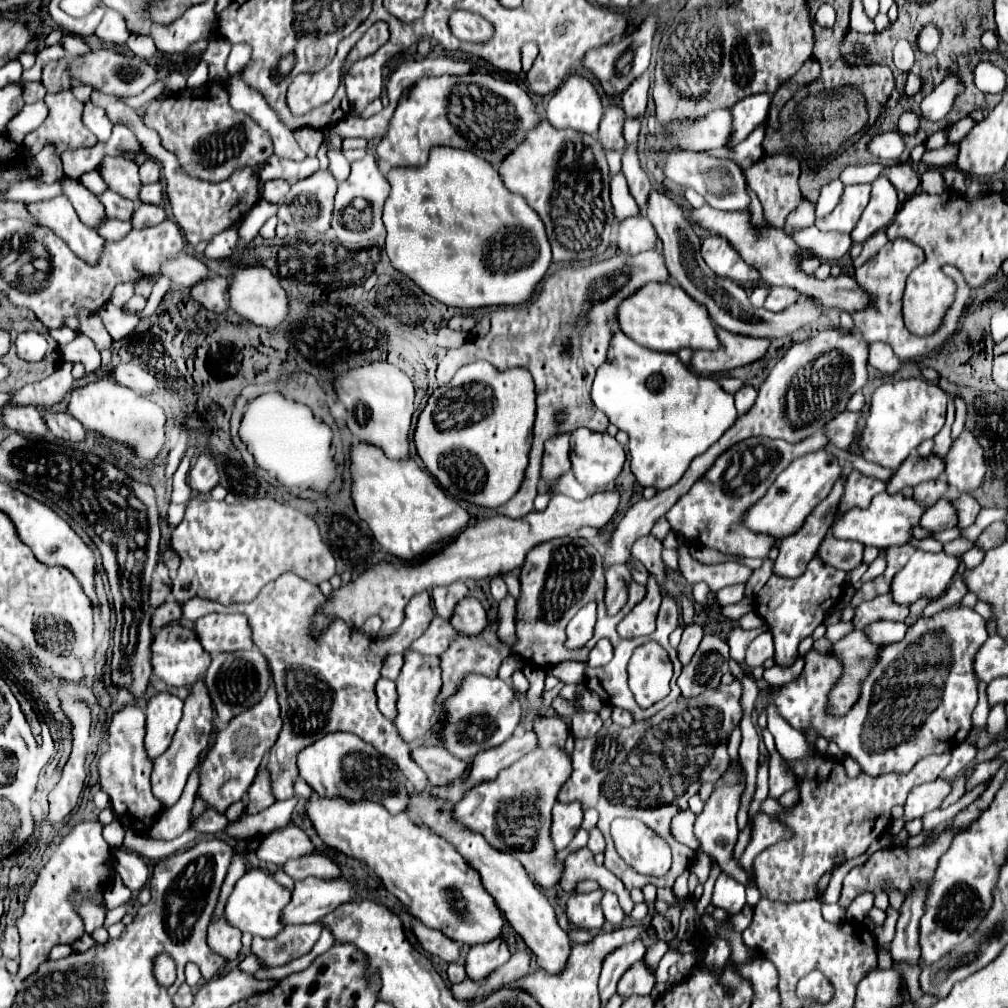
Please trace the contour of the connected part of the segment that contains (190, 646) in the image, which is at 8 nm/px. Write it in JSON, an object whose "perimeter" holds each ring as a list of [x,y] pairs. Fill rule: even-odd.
{"perimeter":[[[181,625],[181,635],[175,633],[175,627],[163,627],[157,631],[155,641],[153,641],[153,657],[151,657],[151,665],[153,665],[153,673],[163,679],[165,683],[169,683],[169,687],[191,687],[195,685],[199,679],[205,677],[205,671],[211,665],[211,655],[201,647],[199,637],[193,629],[187,629]]]}

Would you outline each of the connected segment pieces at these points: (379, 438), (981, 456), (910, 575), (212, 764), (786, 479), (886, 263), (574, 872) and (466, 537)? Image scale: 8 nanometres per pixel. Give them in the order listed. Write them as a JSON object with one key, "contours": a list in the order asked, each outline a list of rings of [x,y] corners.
{"contours":[[[[387,361],[369,363],[363,369],[353,369],[335,379],[335,389],[341,403],[347,407],[349,431],[357,443],[369,443],[379,449],[389,459],[409,459],[409,431],[415,413],[415,387],[413,382],[399,367]]],[[[965,427],[961,431],[945,457],[945,463],[945,481],[949,487],[955,487],[959,493],[973,493],[981,487],[987,471],[987,457],[975,429]]],[[[917,551],[893,577],[891,595],[897,605],[911,607],[917,599],[937,599],[951,583],[959,561],[945,553]]],[[[273,685],[265,693],[265,697],[251,707],[249,711],[237,715],[235,719],[229,721],[225,729],[217,733],[217,739],[213,747],[209,749],[203,767],[201,767],[201,785],[197,795],[209,801],[211,807],[217,807],[221,813],[235,803],[241,801],[249,785],[253,783],[253,777],[265,757],[265,753],[273,747],[281,731],[281,717],[279,717],[279,705],[277,705],[277,695]]],[[[815,451],[815,453],[807,453],[799,459],[795,459],[775,479],[775,483],[767,489],[767,493],[745,511],[741,525],[747,527],[749,531],[753,529],[753,533],[769,535],[775,541],[789,537],[791,533],[801,529],[801,525],[805,523],[809,513],[829,495],[829,489],[833,487],[837,473],[841,473],[841,465],[839,465],[837,457],[833,457],[827,451]]],[[[897,237],[893,241],[887,241],[885,249],[881,249],[877,255],[873,255],[869,261],[865,261],[859,269],[855,269],[855,279],[859,281],[859,285],[873,297],[873,305],[871,309],[865,309],[861,313],[855,313],[853,315],[853,321],[855,325],[861,329],[861,333],[865,333],[865,339],[867,341],[885,341],[893,347],[893,353],[901,359],[901,361],[915,361],[927,353],[931,353],[935,347],[939,347],[945,337],[949,337],[951,333],[955,333],[959,329],[959,321],[961,321],[961,315],[967,307],[967,301],[969,301],[969,285],[965,285],[965,279],[961,277],[961,273],[957,273],[957,269],[953,269],[951,265],[943,265],[943,273],[947,277],[951,277],[957,285],[957,295],[955,295],[955,309],[949,309],[945,313],[945,319],[943,319],[943,325],[927,335],[927,337],[917,337],[913,335],[903,319],[901,319],[901,299],[903,299],[903,291],[905,291],[905,281],[909,277],[909,273],[919,267],[921,263],[925,261],[925,253],[921,247],[917,247],[913,241],[909,239],[903,239],[903,237]]],[[[584,847],[575,853],[571,853],[567,859],[565,859],[565,865],[563,865],[563,873],[561,873],[561,889],[565,893],[575,893],[575,887],[579,881],[585,881],[585,879],[593,879],[597,881],[603,889],[609,889],[613,893],[617,893],[619,901],[621,901],[621,907],[623,911],[629,915],[631,909],[633,909],[633,901],[629,897],[629,893],[623,889],[621,881],[617,881],[617,877],[613,873],[609,873],[603,865],[597,865],[595,859],[593,859],[593,853]]],[[[595,493],[583,501],[575,501],[567,495],[553,495],[549,501],[549,507],[541,513],[531,511],[529,515],[521,519],[511,519],[505,515],[495,515],[489,519],[479,521],[477,525],[469,525],[455,543],[447,545],[443,551],[433,553],[429,559],[417,563],[417,565],[401,565],[393,567],[391,563],[379,563],[371,569],[367,569],[363,575],[359,575],[353,583],[343,585],[335,591],[335,595],[327,601],[325,609],[317,615],[317,621],[313,623],[313,633],[319,633],[319,629],[325,627],[325,621],[329,617],[341,617],[349,627],[361,627],[363,621],[371,615],[379,615],[383,619],[383,625],[379,629],[379,637],[391,637],[397,627],[405,619],[405,607],[409,599],[417,593],[431,591],[437,585],[449,585],[455,581],[465,579],[483,579],[483,577],[495,577],[509,573],[523,565],[527,551],[541,543],[549,541],[553,537],[567,537],[579,531],[581,527],[597,527],[601,529],[617,511],[619,505],[619,493]]]]}

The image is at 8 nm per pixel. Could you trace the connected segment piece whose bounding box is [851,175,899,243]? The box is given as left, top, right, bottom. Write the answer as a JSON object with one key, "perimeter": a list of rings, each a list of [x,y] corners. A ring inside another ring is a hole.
{"perimeter":[[[879,175],[871,187],[873,187],[871,189],[871,201],[869,201],[867,209],[863,211],[857,227],[851,233],[855,243],[863,243],[865,239],[869,239],[879,229],[885,229],[893,221],[893,217],[899,209],[897,191],[885,175]]]}

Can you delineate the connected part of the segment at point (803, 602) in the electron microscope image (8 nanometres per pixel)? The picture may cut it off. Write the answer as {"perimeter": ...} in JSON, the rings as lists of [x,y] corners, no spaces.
{"perimeter":[[[815,555],[805,573],[787,579],[781,575],[771,575],[771,579],[763,585],[763,589],[757,593],[755,599],[755,611],[757,615],[769,625],[769,631],[775,639],[775,665],[779,667],[791,667],[795,659],[799,657],[799,643],[809,637],[817,625],[821,625],[827,617],[827,613],[833,609],[837,601],[841,601],[845,591],[845,571],[839,571],[827,563],[821,561],[819,555]]]}

